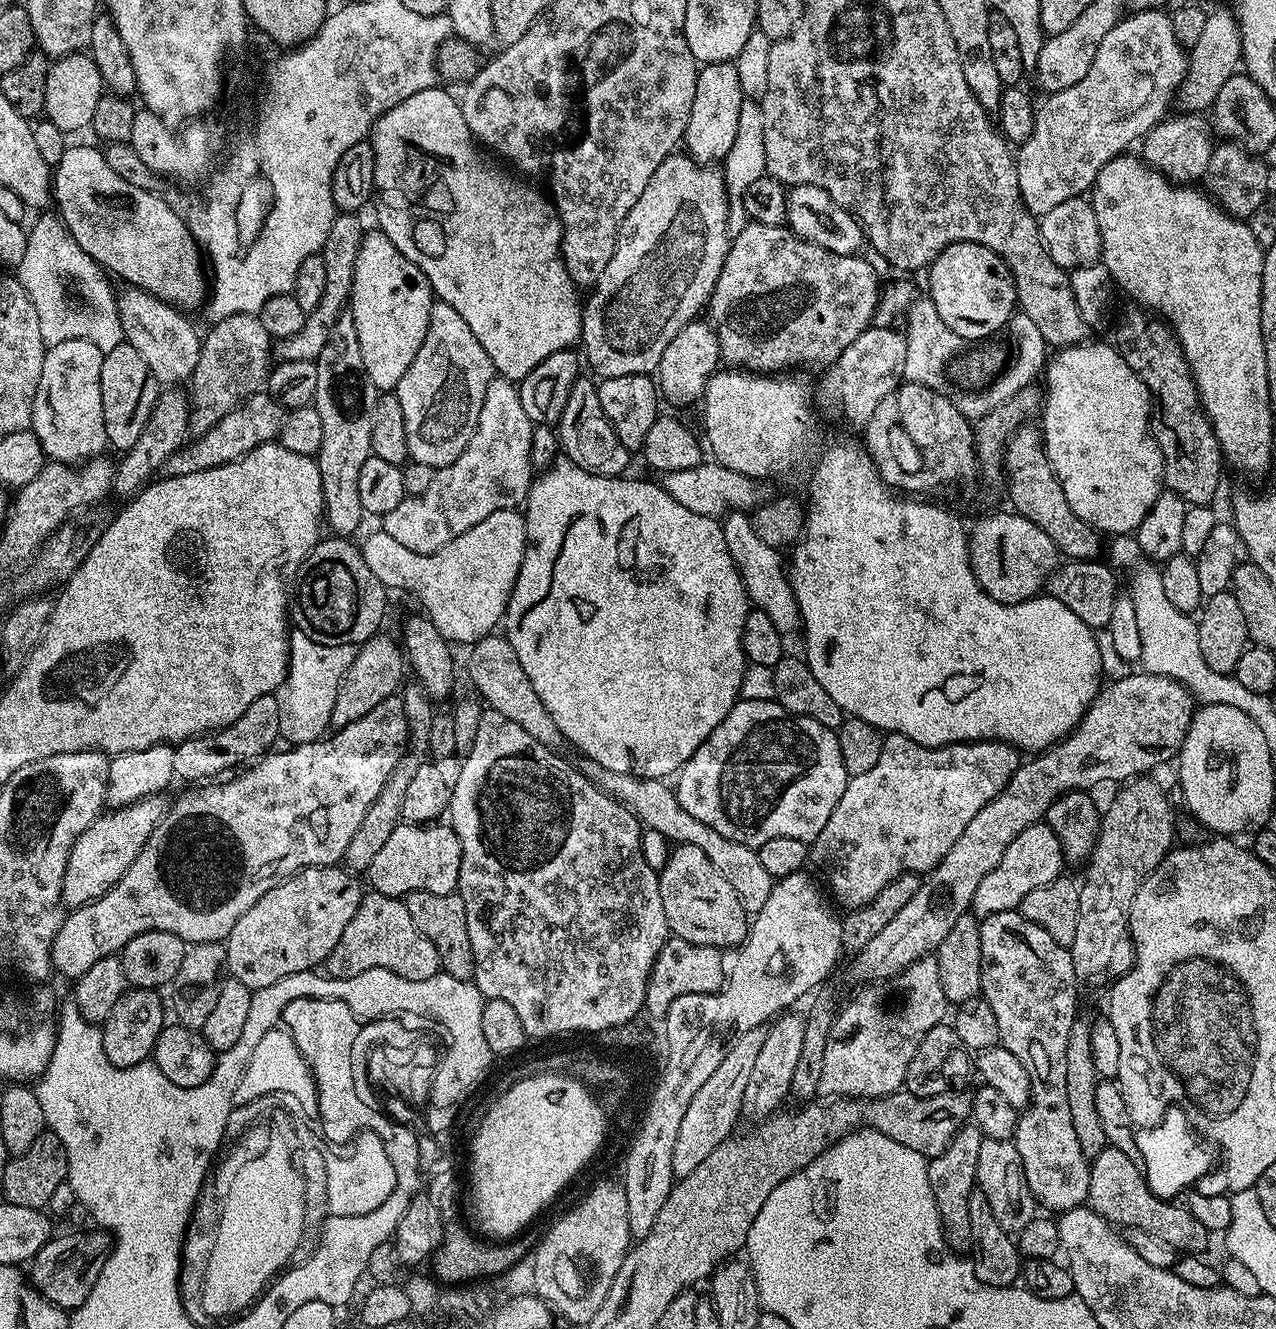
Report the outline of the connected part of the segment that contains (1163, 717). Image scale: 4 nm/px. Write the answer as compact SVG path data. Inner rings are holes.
M1143 670L1132 672L1129 676L1120 676L1113 684L1105 683L1100 693L1092 699L1083 718L1076 723L1076 729L1068 733L1063 740L1053 744L1051 748L1025 759L1020 768L1006 782L1006 786L992 801L968 823L966 830L958 837L958 842L950 846L950 851L938 866L921 879L918 890L886 926L882 926L882 934L874 934L862 950L851 957L852 976L859 982L875 982L888 980L902 970L909 968L914 962L931 957L938 946L942 946L946 934L958 922L960 916L969 915L974 898L974 890L978 890L978 882L1002 862L1002 854L1006 854L1006 846L1026 830L1026 826L1041 823L1047 817L1050 806L1062 794L1096 790L1099 784L1108 784L1111 780L1131 782L1145 774L1152 774L1159 764L1167 760L1175 761L1182 750L1182 742L1186 742L1186 734L1190 730L1192 716L1198 707L1197 701L1186 686L1182 686L1174 678L1162 678L1158 674L1150 674Z

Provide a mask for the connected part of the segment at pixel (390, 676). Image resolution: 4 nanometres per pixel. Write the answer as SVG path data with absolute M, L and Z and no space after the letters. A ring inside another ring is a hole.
M374 635L365 644L359 645L354 662L350 662L346 674L342 674L342 682L338 682L338 694L334 698L333 729L345 728L350 722L358 722L358 718L370 714L378 702L393 695L401 687L405 679L404 672L406 676L406 657L401 645L384 635Z

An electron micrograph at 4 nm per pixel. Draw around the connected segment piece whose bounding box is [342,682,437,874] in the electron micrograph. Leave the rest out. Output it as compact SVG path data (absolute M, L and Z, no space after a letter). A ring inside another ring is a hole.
M419 682L411 683L405 683L398 692L402 702L402 710L406 714L406 722L408 723L410 750L405 751L398 766L394 766L386 786L382 786L382 794L378 794L378 798L374 798L370 810L366 810L366 818L362 818L362 826L358 826L354 838L350 838L350 846L346 846L346 854L342 864L353 874L367 873L370 862L374 862L374 854L378 854L378 850L386 843L386 838L390 838L390 834L394 834L396 825L401 823L400 815L402 814L402 801L406 795L406 785L411 782L418 766L422 766L428 756L430 722L436 717L437 709L434 707L432 697L426 694L423 686Z

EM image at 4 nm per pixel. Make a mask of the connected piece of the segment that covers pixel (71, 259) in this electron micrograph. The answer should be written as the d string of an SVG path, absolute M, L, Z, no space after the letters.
M48 214L37 215L40 217L27 229L26 254L18 267L18 279L38 310L45 345L86 338L104 353L114 350L124 340L124 331L116 313L118 292L112 289L109 273L74 242L59 215L44 215Z

